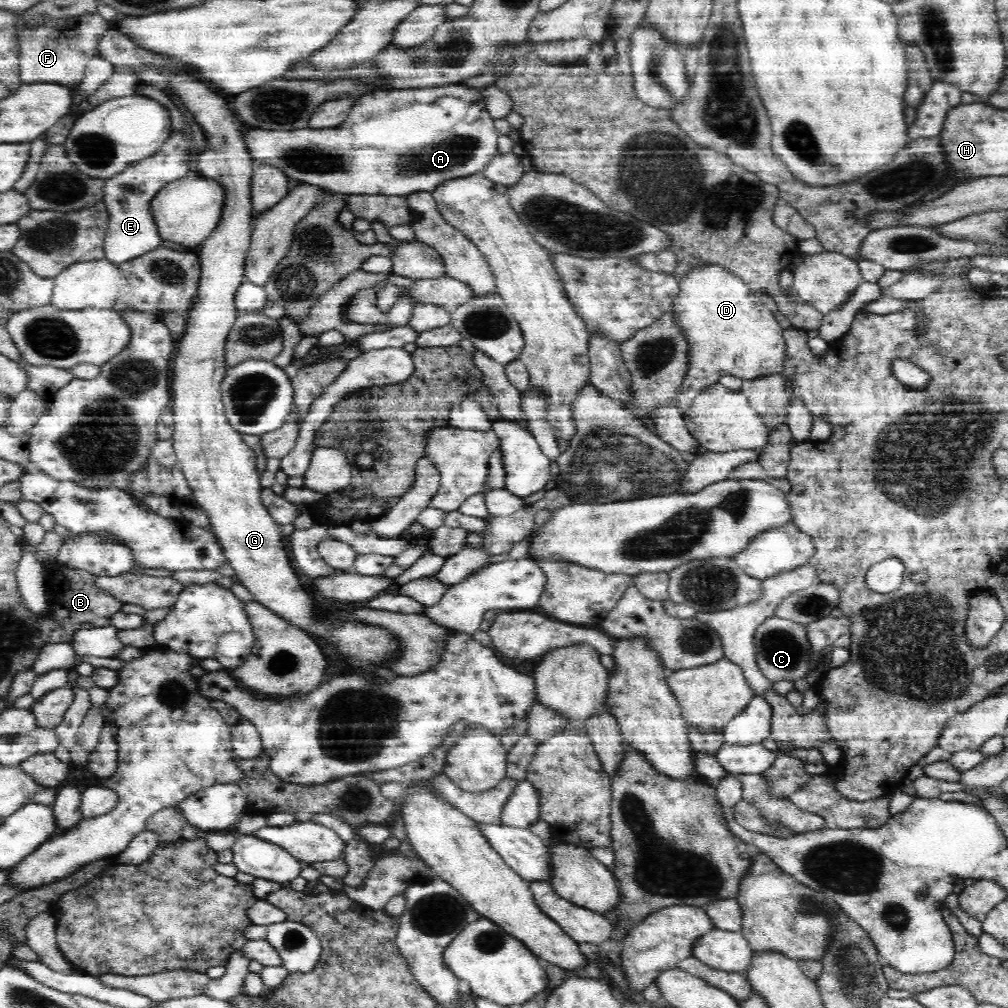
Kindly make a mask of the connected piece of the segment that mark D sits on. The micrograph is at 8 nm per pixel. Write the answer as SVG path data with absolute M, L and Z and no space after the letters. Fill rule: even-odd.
M715 265L692 270L679 283L680 292L672 304L672 311L676 313L676 323L690 348L687 376L674 399L680 410L685 411L704 387L718 383L722 375L754 380L760 376L786 373L785 329L746 283Z

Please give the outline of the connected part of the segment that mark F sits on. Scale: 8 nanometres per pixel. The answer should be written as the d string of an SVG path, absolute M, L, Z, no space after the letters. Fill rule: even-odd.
M97 11L83 15L67 15L59 19L48 19L44 23L26 27L26 22L18 18L16 27L19 41L19 78L23 83L60 83L74 87L83 81L88 62L98 55L98 40L111 28Z

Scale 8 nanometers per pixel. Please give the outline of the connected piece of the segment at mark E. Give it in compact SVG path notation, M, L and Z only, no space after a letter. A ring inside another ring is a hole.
M188 126L180 131L172 131L158 152L148 158L133 162L112 178L105 179L102 204L107 207L110 221L104 237L104 249L109 262L119 266L132 258L150 252L150 250L162 247L163 241L156 223L153 222L149 204L156 198L158 191L169 182L184 178L184 175L188 174L190 170L188 165L190 161L188 148L191 145L190 132Z

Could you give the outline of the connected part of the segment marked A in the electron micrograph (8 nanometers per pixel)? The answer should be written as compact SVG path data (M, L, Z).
M460 84L438 86L438 88L404 88L374 90L359 97L356 104L352 106L347 119L335 127L324 127L323 129L313 129L312 127L297 128L294 130L266 130L263 128L251 127L246 132L245 145L250 150L253 158L253 168L259 165L272 166L274 169L280 169L285 176L294 184L301 182L306 185L314 185L321 189L327 189L339 196L347 197L350 195L387 195L388 197L408 197L413 193L432 193L432 191L443 182L451 181L456 178L470 177L475 173L482 174L483 170L491 164L492 158L498 150L498 137L494 127L494 118L485 108L484 97L481 96L480 88L468 88Z

